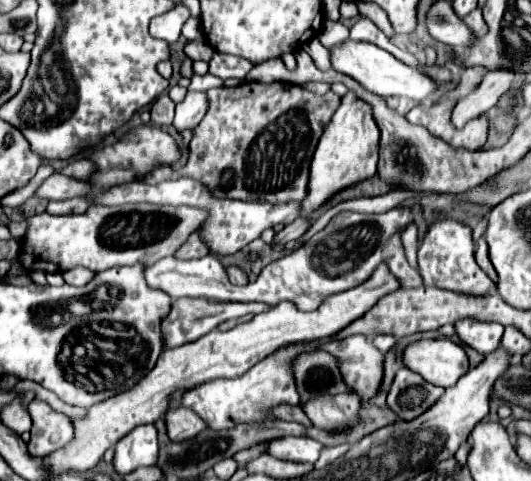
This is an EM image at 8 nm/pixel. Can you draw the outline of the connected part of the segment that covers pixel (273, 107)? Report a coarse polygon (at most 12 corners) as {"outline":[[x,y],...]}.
{"outline":[[290,83],[208,89],[190,159],[212,195],[306,197],[340,105]]}

